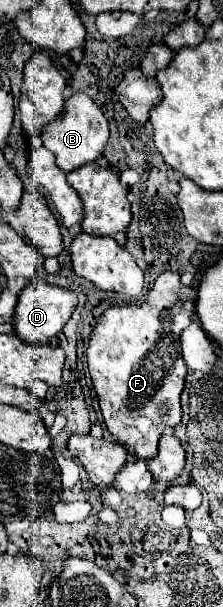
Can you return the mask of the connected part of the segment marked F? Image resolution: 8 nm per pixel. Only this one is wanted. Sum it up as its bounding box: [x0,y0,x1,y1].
[86,271,194,459]

